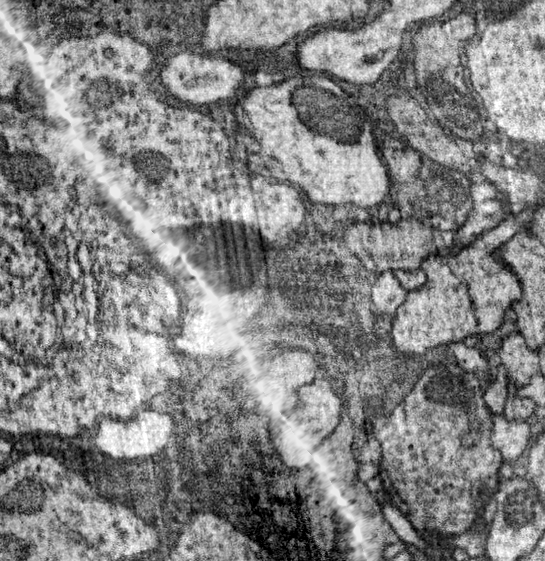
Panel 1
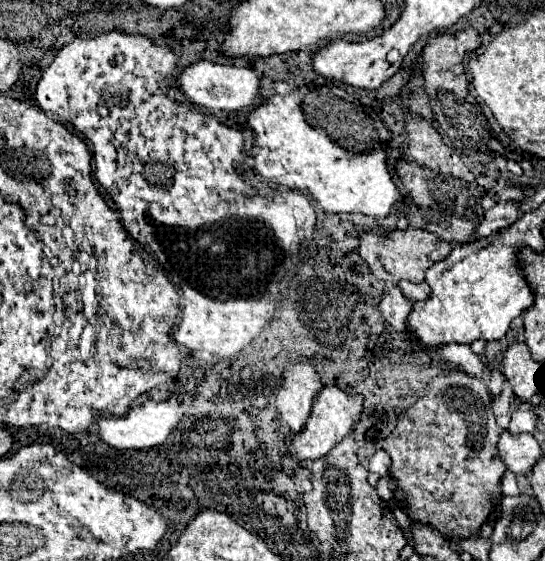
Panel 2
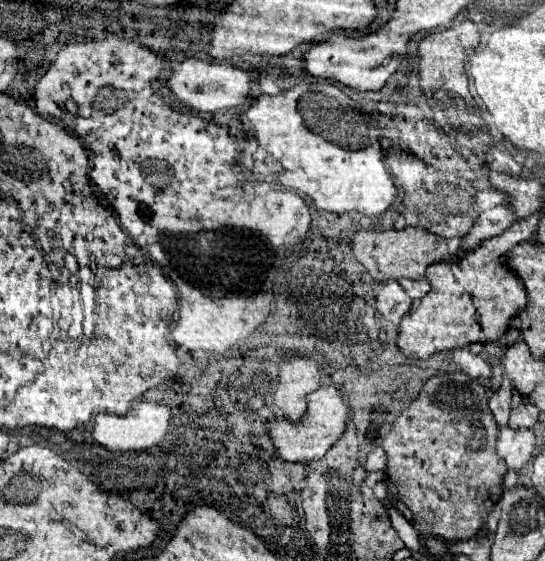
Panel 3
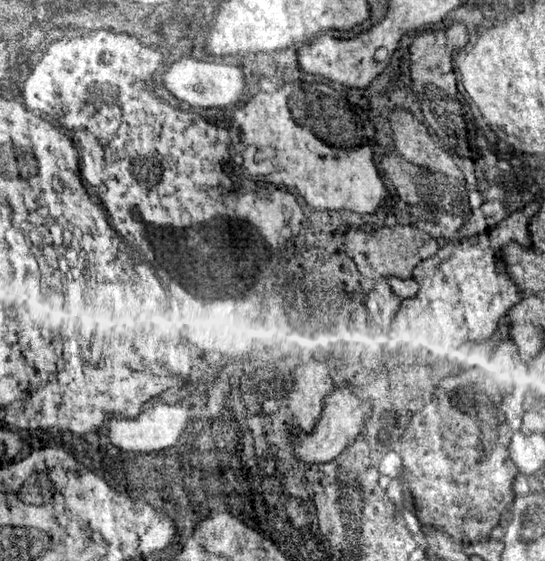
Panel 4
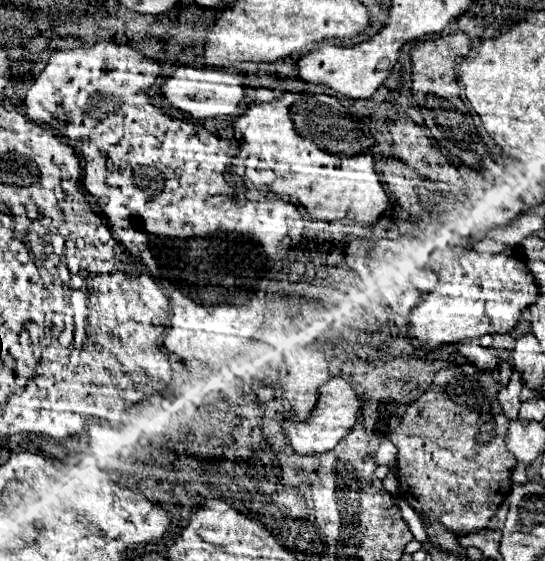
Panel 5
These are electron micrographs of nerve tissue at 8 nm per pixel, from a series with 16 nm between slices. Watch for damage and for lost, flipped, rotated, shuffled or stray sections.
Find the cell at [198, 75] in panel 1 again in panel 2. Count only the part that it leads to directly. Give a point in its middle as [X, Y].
[210, 85]

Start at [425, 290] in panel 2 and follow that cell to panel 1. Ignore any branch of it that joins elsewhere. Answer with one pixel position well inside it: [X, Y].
[411, 280]

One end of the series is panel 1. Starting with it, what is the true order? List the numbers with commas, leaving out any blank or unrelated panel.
1, 3, 5, 4, 2

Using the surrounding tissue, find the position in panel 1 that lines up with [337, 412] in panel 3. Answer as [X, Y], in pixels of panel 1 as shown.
[332, 405]

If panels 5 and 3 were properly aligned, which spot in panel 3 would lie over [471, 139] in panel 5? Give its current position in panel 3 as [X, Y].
[480, 132]

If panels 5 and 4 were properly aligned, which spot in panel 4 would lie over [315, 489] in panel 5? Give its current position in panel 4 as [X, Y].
[318, 499]

